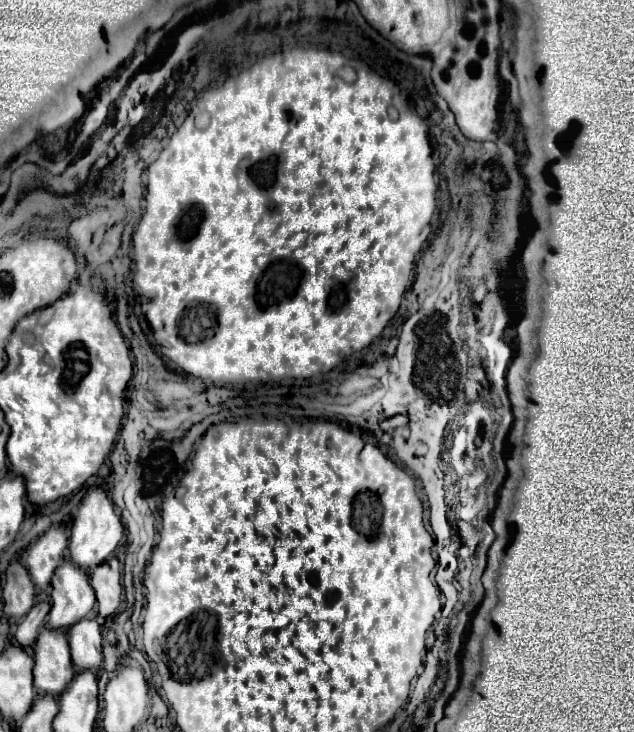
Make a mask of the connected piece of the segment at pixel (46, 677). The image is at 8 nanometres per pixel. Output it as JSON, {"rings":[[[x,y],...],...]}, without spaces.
{"rings":[[[44,626],[34,646],[34,686],[38,694],[60,696],[74,678],[74,666],[66,632],[52,632]]]}

